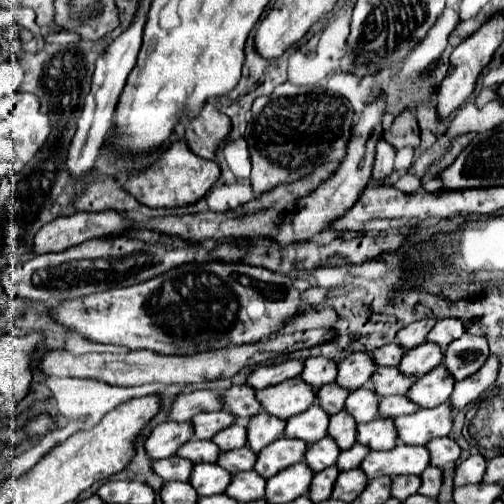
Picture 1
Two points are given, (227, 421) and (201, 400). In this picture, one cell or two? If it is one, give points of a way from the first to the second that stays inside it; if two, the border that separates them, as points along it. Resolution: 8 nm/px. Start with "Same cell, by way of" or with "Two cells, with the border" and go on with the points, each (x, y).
Two cells, with the border (191, 422), (199, 413), (220, 411), (225, 407)

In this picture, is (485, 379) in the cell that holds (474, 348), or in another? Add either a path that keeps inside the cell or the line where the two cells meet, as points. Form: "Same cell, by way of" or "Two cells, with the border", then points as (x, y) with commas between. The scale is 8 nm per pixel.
Two cells, with the border (456, 381), (462, 381), (478, 373), (479, 369), (483, 367), (492, 354)

